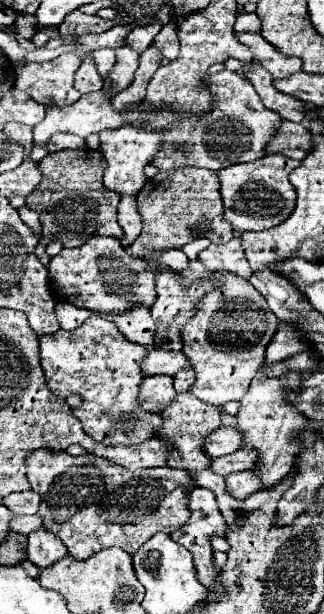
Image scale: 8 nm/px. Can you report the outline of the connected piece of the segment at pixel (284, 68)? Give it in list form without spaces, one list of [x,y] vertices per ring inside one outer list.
[[[240,32],[236,34],[238,42],[246,44],[252,48],[254,56],[260,60],[260,64],[274,76],[290,76],[294,72],[300,72],[300,60],[296,58],[286,58],[280,52],[276,52],[276,48],[272,48],[272,44],[268,44],[260,34],[250,34],[250,32]]]

